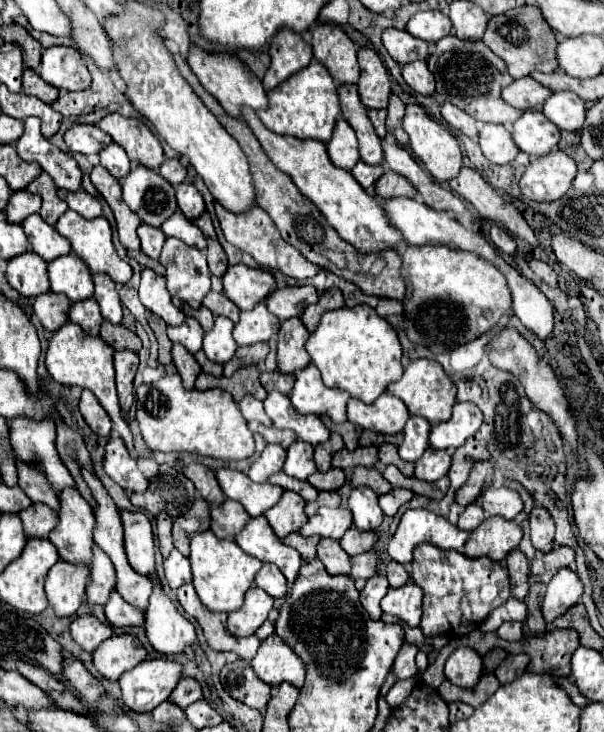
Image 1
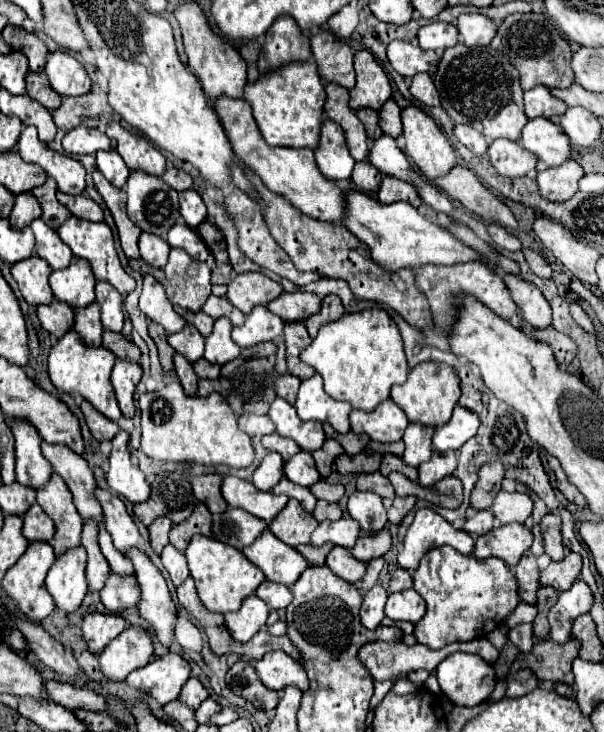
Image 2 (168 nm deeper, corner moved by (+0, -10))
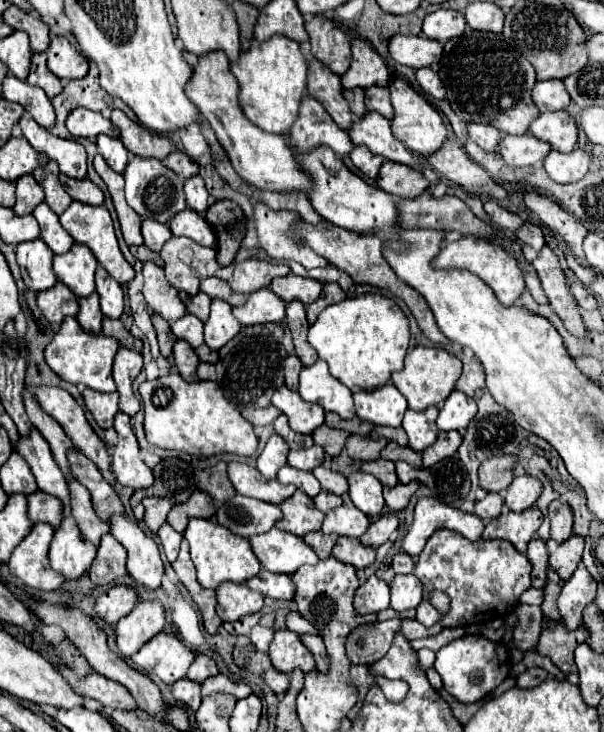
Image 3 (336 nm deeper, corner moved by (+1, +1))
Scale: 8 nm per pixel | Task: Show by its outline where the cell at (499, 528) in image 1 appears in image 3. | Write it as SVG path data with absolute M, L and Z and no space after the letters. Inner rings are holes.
M529 507L523 513L505 511L485 523L483 539L507 539L519 553L525 553L527 543L535 537L541 521L543 515L537 507Z

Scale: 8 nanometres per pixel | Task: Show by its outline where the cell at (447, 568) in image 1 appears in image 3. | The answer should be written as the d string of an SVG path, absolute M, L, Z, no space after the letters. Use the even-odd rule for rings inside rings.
M447 529L435 531L429 537L413 573L423 581L423 601L417 607L417 621L425 627L467 627L507 617L515 611L521 593L531 587L531 563L523 553L517 553L509 541L479 539L477 543L471 543L459 533L451 533ZM433 591L449 595L451 605L447 613L441 613L431 605L429 597Z

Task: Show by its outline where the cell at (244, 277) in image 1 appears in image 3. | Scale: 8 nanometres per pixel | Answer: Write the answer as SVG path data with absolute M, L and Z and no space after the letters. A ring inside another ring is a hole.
M249 259L249 261L235 265L235 273L233 273L233 279L229 281L229 285L235 293L249 295L257 289L269 287L269 283L275 277L285 277L289 273L291 271L289 271L287 265L273 265L273 263L267 263L267 261Z

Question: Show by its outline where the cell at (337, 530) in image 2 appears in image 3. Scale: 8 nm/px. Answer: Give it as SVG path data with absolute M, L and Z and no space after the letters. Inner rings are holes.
M337 507L325 515L325 521L321 525L323 533L337 533L347 537L361 537L369 527L369 517L361 513L359 509L351 507Z

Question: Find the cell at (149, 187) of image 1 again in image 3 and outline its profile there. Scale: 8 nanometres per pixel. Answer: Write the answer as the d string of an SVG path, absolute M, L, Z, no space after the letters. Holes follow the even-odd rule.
M133 157L127 163L127 169L123 173L125 177L125 195L131 209L141 219L155 219L159 223L169 223L179 211L185 209L185 195L183 195L183 179L177 177L171 169L163 165L159 159L141 159Z

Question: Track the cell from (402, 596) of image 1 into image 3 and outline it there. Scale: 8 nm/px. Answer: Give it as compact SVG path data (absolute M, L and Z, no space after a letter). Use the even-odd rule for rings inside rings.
M413 573L395 575L395 579L391 581L391 607L395 611L417 607L421 599L423 599L423 585Z

